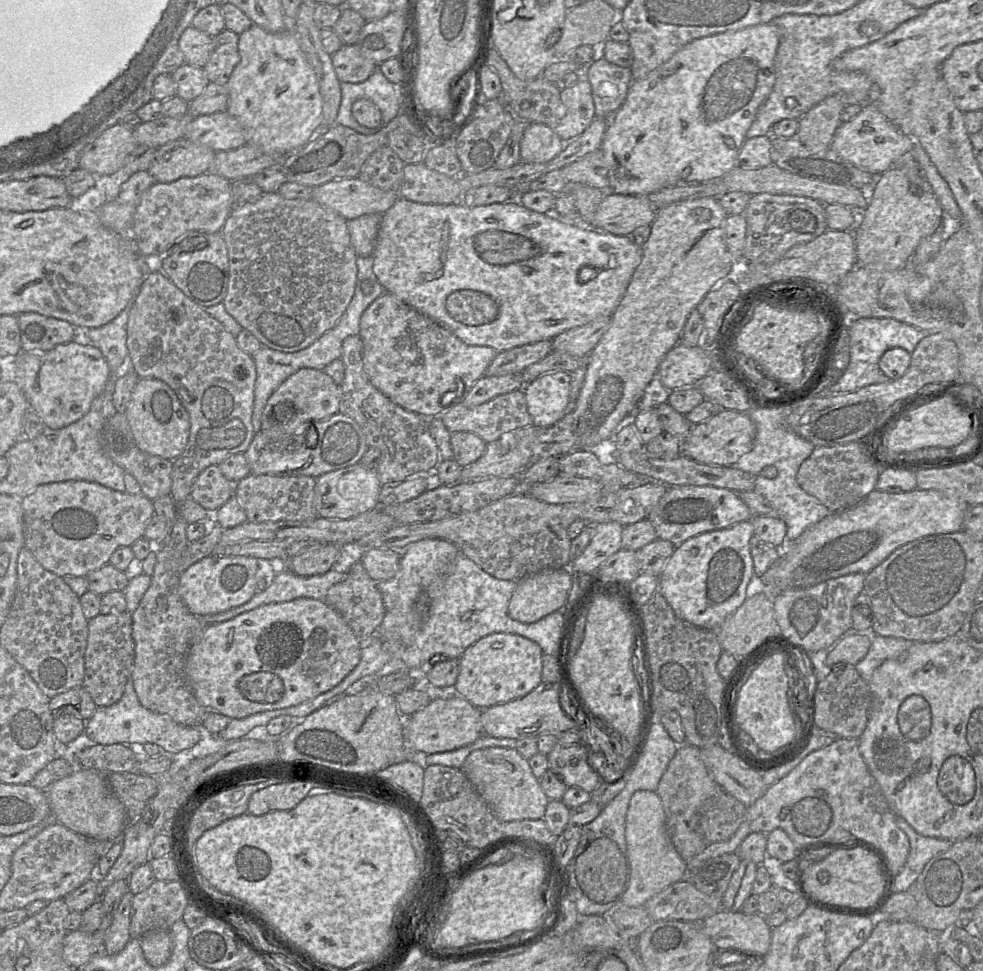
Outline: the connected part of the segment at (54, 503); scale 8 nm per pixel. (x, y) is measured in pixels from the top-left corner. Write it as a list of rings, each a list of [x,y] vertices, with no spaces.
[[[63,481],[39,485],[31,494],[21,499],[24,522],[24,546],[47,571],[57,576],[86,576],[108,564],[113,552],[131,546],[144,537],[149,520],[154,516],[153,501],[144,495],[118,492],[88,481]]]

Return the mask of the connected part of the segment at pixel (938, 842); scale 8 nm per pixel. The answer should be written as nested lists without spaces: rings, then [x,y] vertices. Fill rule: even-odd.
[[[896,816],[896,825],[907,835],[909,840],[906,866],[917,873],[921,873],[933,857],[947,851],[952,845],[949,840],[919,834],[901,816]]]

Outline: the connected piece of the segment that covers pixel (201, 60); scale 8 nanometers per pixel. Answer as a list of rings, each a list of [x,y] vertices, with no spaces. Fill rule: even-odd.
[[[187,28],[179,40],[181,52],[185,57],[185,64],[204,68],[211,56],[213,37],[196,28]]]

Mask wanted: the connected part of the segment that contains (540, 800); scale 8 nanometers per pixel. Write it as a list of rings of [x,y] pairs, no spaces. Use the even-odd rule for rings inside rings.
[[[489,747],[475,750],[460,768],[493,814],[501,821],[542,819],[548,797],[534,776],[529,762],[514,748]]]

